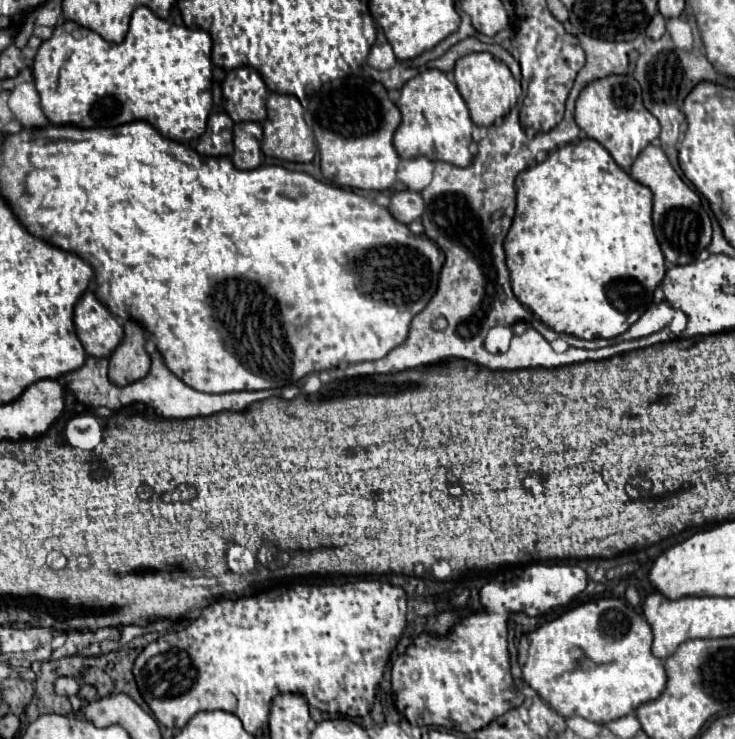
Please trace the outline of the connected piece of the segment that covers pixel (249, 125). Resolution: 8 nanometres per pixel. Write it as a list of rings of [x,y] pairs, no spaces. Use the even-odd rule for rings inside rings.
[[[240,122],[234,126],[234,154],[232,162],[240,170],[254,170],[262,164],[261,141],[263,129],[254,122]]]

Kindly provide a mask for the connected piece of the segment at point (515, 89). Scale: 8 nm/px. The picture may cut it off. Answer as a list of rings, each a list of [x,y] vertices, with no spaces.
[[[474,52],[474,54],[462,56],[456,62],[454,76],[456,76],[458,92],[460,92],[460,96],[464,98],[466,106],[470,110],[470,118],[478,126],[490,126],[498,118],[506,116],[510,112],[510,108],[516,104],[518,96],[522,94],[522,88],[514,80],[508,66],[504,62],[500,62],[500,60],[496,60],[488,52]]]

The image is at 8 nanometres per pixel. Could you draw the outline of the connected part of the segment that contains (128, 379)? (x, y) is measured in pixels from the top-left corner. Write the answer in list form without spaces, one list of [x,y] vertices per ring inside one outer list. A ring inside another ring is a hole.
[[[130,320],[124,324],[124,340],[120,348],[110,356],[108,376],[116,386],[128,386],[144,378],[150,370],[150,356],[144,348],[146,338],[138,322]]]

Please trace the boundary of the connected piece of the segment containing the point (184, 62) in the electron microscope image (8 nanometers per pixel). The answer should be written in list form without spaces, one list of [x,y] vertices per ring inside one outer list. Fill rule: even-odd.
[[[138,6],[130,20],[130,30],[122,44],[102,40],[96,32],[64,22],[54,28],[50,40],[44,40],[34,58],[34,82],[40,94],[40,106],[54,126],[78,128],[116,128],[134,120],[152,124],[164,138],[190,144],[206,132],[212,110],[212,38],[204,30],[174,26],[152,14],[150,8]]]

